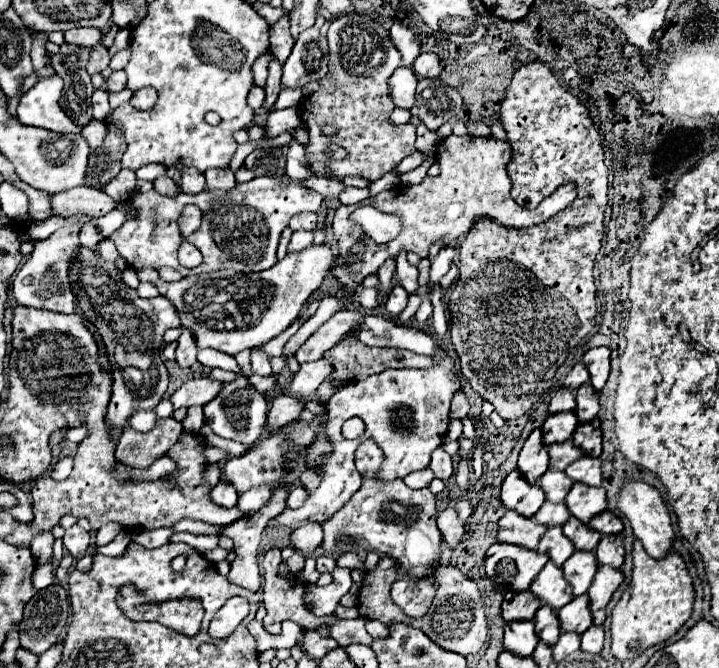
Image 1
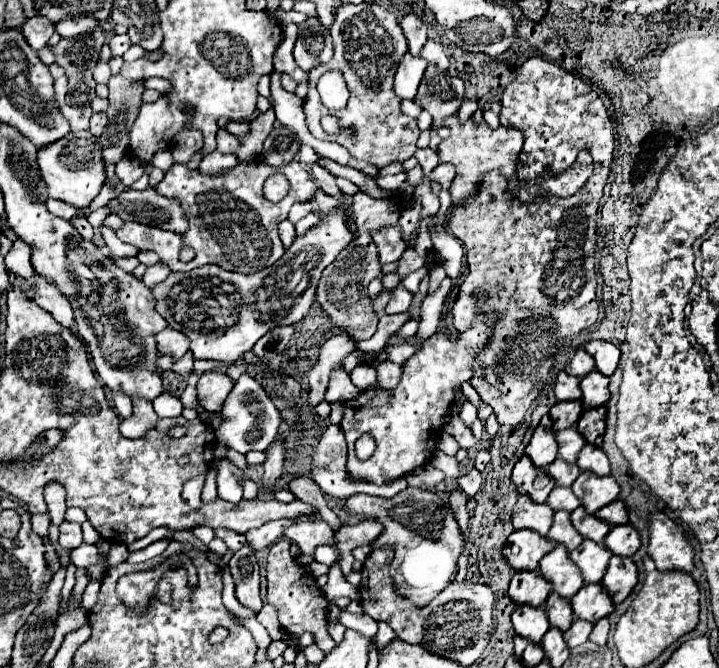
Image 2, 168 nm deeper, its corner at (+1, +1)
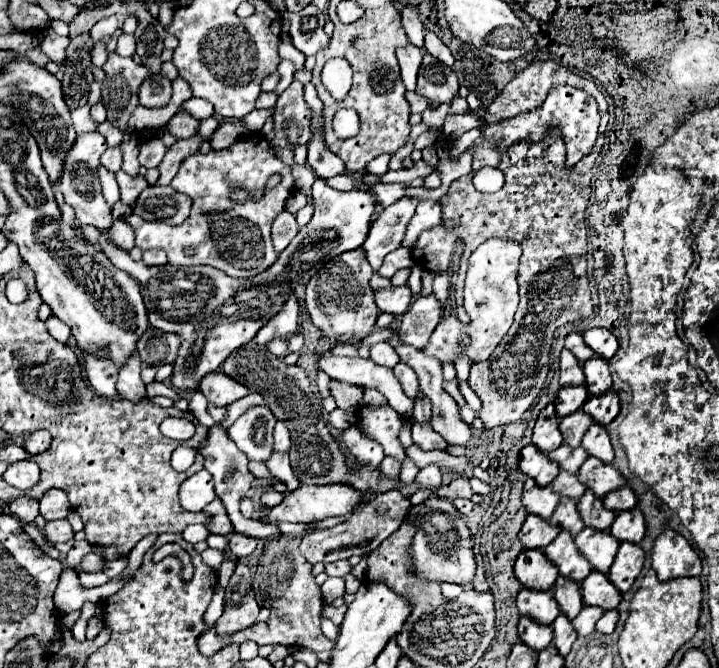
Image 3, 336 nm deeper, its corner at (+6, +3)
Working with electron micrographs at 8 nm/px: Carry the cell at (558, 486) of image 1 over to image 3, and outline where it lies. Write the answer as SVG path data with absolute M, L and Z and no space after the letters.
M561 444L557 450L549 452L547 456L549 456L551 462L557 462L561 470L571 472L571 474L575 474L581 468L581 464L589 458L589 454L581 446L579 448L569 448L565 444Z

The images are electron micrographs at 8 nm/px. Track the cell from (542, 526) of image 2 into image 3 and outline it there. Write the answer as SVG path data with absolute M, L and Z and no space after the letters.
M527 478L523 486L521 502L529 514L537 514L543 520L549 520L555 506L559 504L559 496L555 496L555 492L549 486L537 488L537 484L533 484L533 480Z

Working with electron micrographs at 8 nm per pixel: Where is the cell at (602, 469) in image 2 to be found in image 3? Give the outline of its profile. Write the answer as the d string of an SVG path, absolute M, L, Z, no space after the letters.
M593 424L593 426L585 432L581 446L587 450L589 456L595 456L595 458L599 458L601 462L611 464L611 460L613 460L613 448L611 448L609 434L607 434L605 426Z

